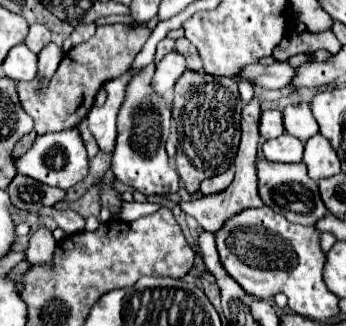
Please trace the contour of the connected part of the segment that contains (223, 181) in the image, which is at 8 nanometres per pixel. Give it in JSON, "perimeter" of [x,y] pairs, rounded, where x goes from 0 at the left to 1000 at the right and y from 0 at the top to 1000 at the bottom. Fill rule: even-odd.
{"perimeter":[[[656,521],[656,528],[633,534],[633,540],[616,540],[616,546],[592,552],[592,558],[581,558],[581,595],[587,595],[587,601],[633,595],[633,589],[639,589],[639,583],[650,583],[668,558],[673,558],[673,528],[668,528],[668,521]]]}

